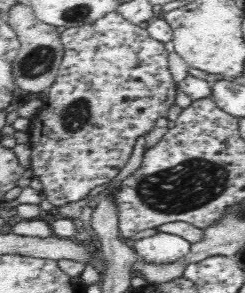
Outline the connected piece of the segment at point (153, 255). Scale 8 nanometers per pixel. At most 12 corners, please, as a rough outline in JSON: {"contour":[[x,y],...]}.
{"contour":[[171,233],[132,240],[139,260],[170,264],[190,242]]}

